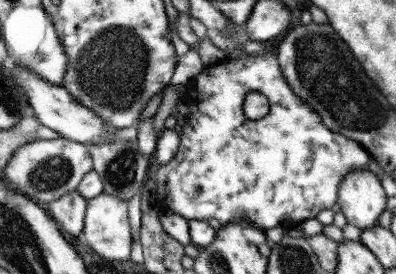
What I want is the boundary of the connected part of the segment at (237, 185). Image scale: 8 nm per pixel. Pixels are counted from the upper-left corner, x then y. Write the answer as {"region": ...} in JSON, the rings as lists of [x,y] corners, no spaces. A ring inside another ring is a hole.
{"region":[[[266,49],[264,54],[246,54],[242,53],[236,59],[226,58],[223,61],[204,67],[190,83],[194,87],[194,99],[190,99],[190,112],[185,117],[185,122],[180,127],[179,146],[174,157],[164,165],[159,165],[156,169],[156,175],[152,177],[155,188],[153,191],[154,203],[160,203],[162,207],[168,207],[169,211],[181,215],[187,220],[206,221],[206,219],[217,219],[221,225],[232,222],[250,222],[260,229],[267,230],[272,227],[284,226],[286,221],[302,222],[304,219],[314,219],[318,211],[330,209],[337,198],[337,185],[342,177],[352,171],[368,170],[369,155],[366,150],[353,139],[334,133],[322,125],[320,116],[312,111],[303,103],[300,97],[294,95],[294,92],[288,87],[284,77],[282,77],[274,50]],[[256,91],[267,97],[268,112],[259,120],[247,119],[242,114],[242,101],[246,93]]]}

